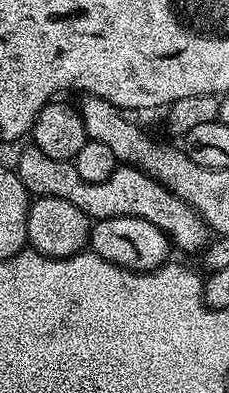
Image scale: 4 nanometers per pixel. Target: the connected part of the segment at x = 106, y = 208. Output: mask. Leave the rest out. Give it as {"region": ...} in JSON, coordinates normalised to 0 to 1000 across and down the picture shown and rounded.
{"region":[[[131,366],[79,402],[70,440],[153,506],[297,509],[297,519],[332,519],[332,529],[349,529],[349,539],[367,539],[397,560],[524,550],[646,560],[646,570],[681,570],[681,580],[712,585],[747,618],[773,634],[782,626],[812,646],[860,649],[926,613],[926,588],[878,547],[803,509],[786,509],[786,499],[769,499],[729,473],[699,468],[598,422],[524,417],[489,438],[489,448],[472,448],[472,458],[389,463],[349,448],[349,438],[332,438],[319,412],[227,407],[214,397],[192,397],[175,377]]]}

